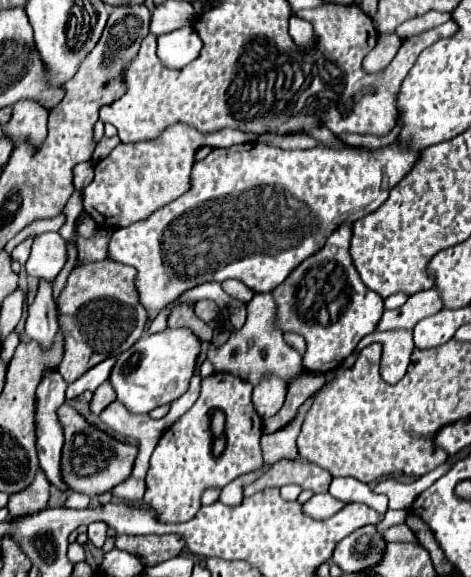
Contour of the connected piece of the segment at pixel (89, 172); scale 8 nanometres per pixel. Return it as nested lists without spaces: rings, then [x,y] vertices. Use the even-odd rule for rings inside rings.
[[[88,160],[84,164],[78,164],[74,168],[74,186],[76,186],[76,190],[82,190],[84,186],[88,186],[92,182],[92,178],[94,178],[94,162],[92,160]]]

